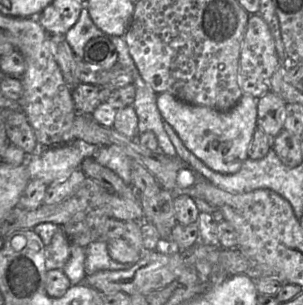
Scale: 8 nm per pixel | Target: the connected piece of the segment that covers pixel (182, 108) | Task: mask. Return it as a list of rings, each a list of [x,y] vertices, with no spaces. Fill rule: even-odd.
[[[168,92],[157,94],[158,110],[183,144],[209,168],[226,174],[237,172],[248,158],[248,147],[257,127],[257,98],[243,93],[234,107],[220,111],[182,101]]]

